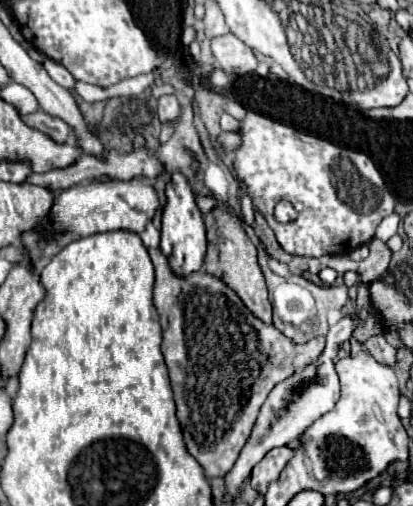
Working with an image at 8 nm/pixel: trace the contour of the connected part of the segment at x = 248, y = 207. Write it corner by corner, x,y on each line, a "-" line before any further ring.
239,181
240,188
242,189
242,198
241,198
241,215
248,225
255,227
255,219
254,219
254,208
252,205
252,201
245,191
246,184
243,181

